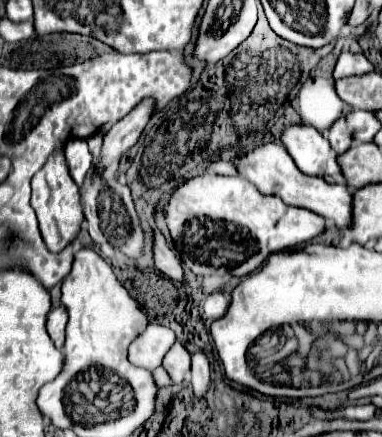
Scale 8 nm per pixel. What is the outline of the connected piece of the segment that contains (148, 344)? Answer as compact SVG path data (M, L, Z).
M151 323L129 347L129 361L133 365L145 367L145 369L155 369L163 363L163 357L167 355L169 347L177 341L175 331L165 327L165 325L157 325Z

